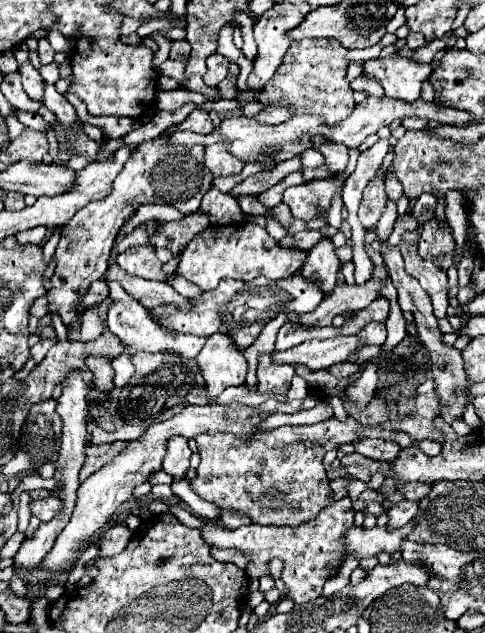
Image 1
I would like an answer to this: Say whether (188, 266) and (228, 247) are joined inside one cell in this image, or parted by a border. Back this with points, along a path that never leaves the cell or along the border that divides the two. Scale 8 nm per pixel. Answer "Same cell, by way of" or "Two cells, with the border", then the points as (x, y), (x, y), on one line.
Same cell, by way of (205, 255)

